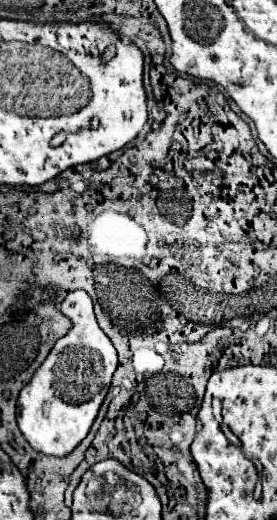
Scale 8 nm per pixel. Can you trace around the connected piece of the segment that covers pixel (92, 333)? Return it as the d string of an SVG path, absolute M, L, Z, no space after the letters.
M81 289L67 293L61 313L71 319L73 327L55 343L45 363L21 389L17 403L17 425L25 441L51 457L69 455L87 437L117 369L117 351L97 325L91 297Z

